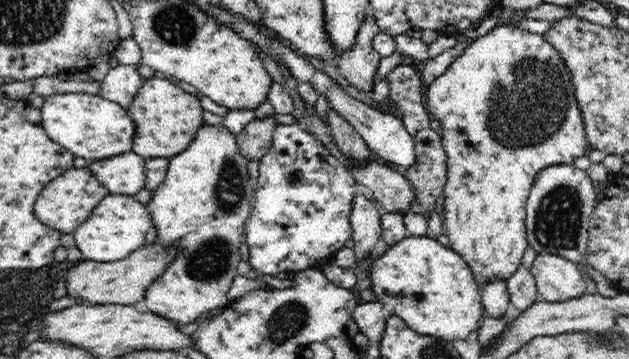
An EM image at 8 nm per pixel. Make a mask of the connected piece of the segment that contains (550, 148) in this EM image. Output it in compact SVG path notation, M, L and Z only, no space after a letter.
M500 25L489 31L486 35L476 38L464 49L462 55L456 57L455 61L447 70L436 78L436 81L427 87L426 109L430 115L438 119L442 129L441 138L444 151L447 155L447 181L443 189L444 219L446 226L446 237L450 240L450 248L464 257L468 266L472 269L476 284L484 284L485 280L503 279L507 281L510 275L514 275L522 265L522 258L529 244L527 243L526 232L526 210L525 203L529 198L532 184L540 170L551 165L573 164L576 157L588 155L588 142L586 141L584 120L580 114L580 106L576 101L576 94L573 93L572 82L570 81L568 66L560 59L560 54L552 49L552 44L546 42L542 34L526 32L516 25Z

